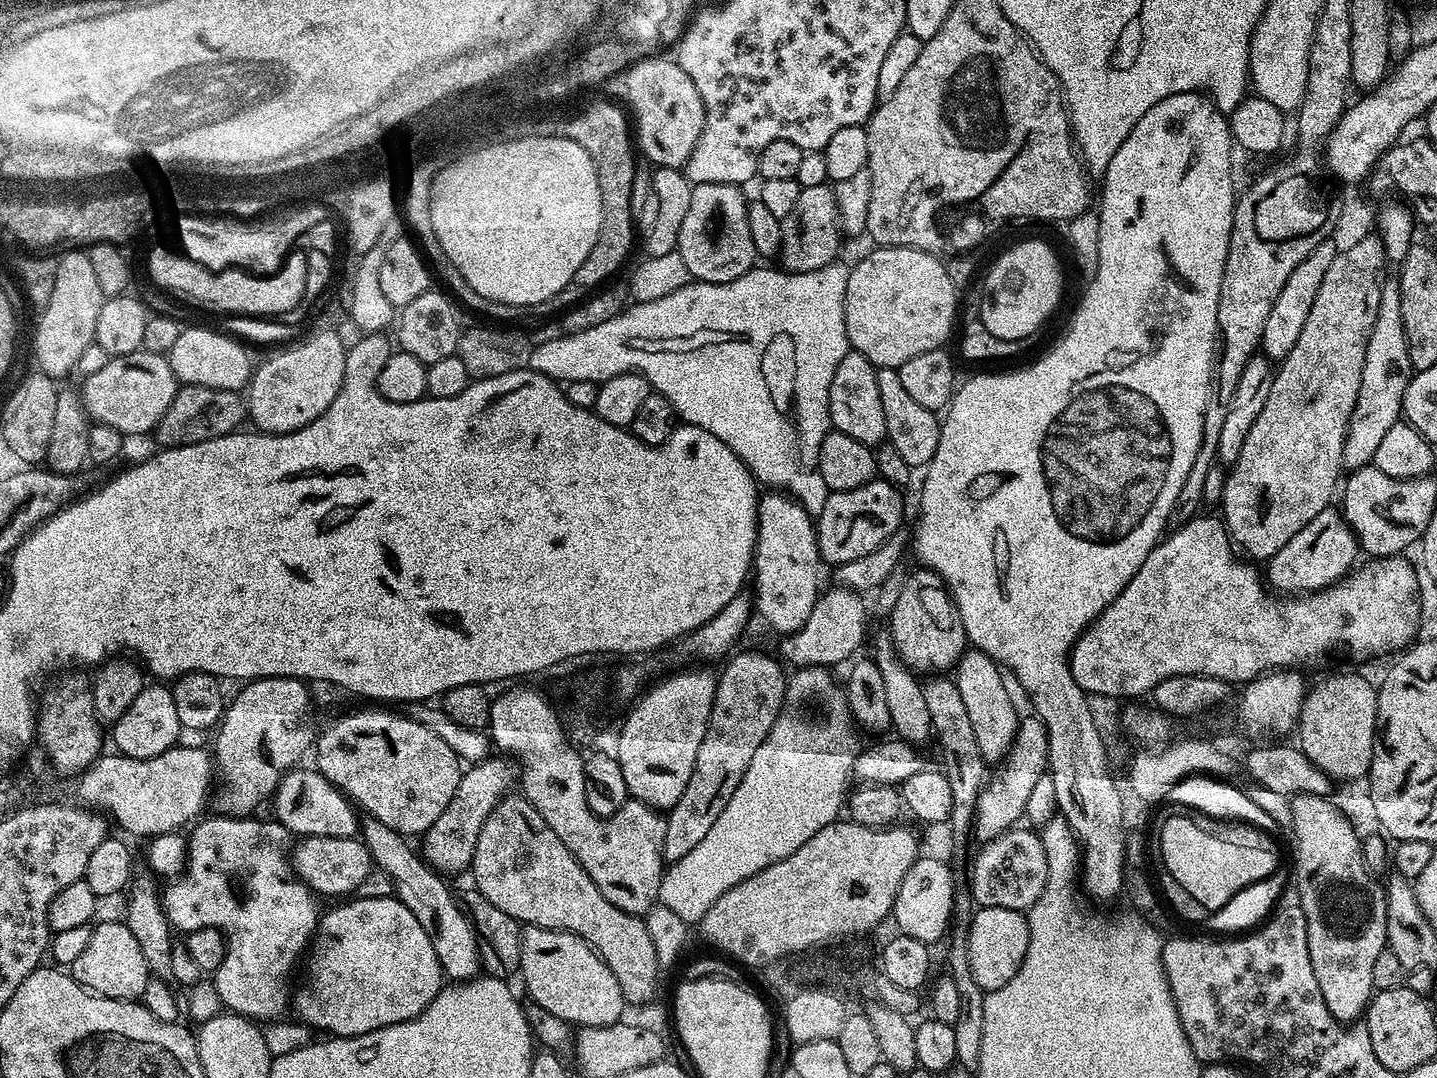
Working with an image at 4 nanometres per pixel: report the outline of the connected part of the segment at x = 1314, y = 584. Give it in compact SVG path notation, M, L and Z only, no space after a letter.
M1329 506L1322 510L1322 514L1310 518L1310 522L1306 522L1306 526L1302 526L1302 530L1298 530L1282 550L1278 550L1278 554L1266 561L1266 580L1280 594L1320 592L1353 571L1358 564L1356 555L1361 555L1361 552L1356 533L1345 522L1343 511L1336 509L1335 512L1335 507Z

